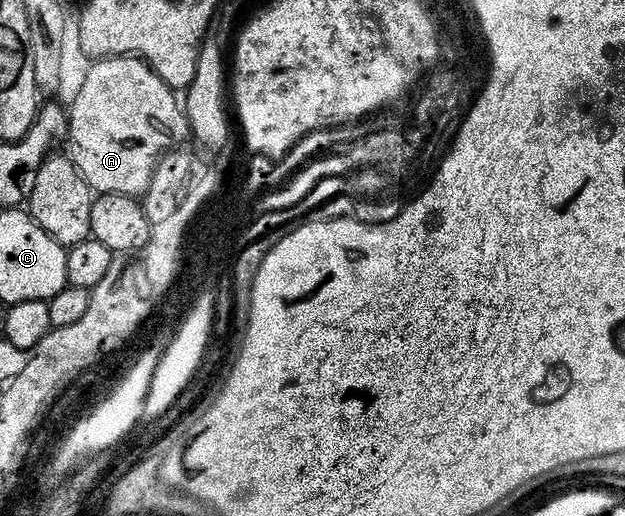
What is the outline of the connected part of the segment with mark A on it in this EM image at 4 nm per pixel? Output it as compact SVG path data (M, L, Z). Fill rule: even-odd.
M113 56L110 58L102 58L93 61L89 65L86 72L85 80L82 83L82 88L78 91L78 96L71 102L68 111L68 150L67 153L79 170L80 175L86 180L86 184L96 194L131 194L140 196L148 189L151 182L152 173L155 171L156 162L159 161L164 154L169 153L173 149L175 142L180 142L185 137L189 137L188 119L184 113L184 108L179 97L175 98L173 87L168 86L163 80L156 75L156 71L139 56Z

